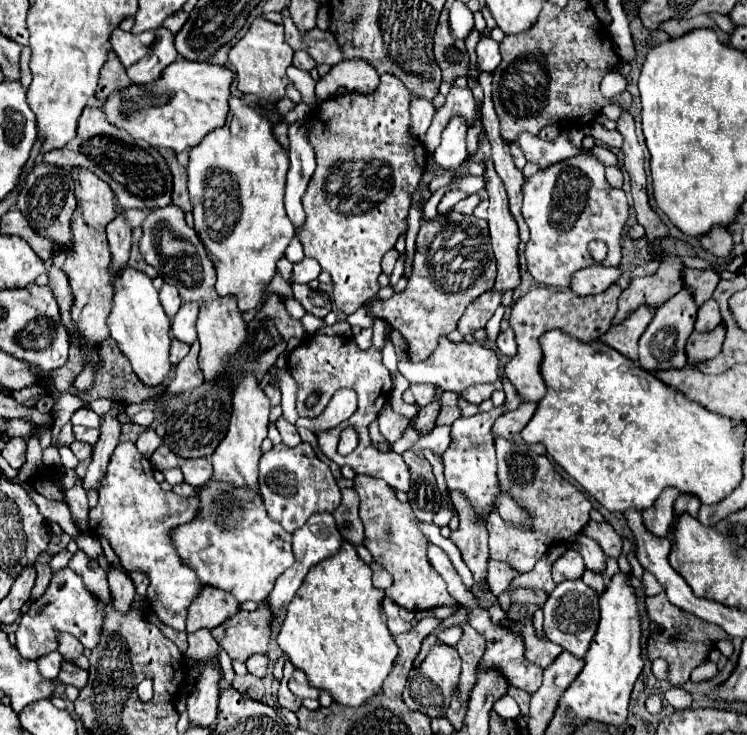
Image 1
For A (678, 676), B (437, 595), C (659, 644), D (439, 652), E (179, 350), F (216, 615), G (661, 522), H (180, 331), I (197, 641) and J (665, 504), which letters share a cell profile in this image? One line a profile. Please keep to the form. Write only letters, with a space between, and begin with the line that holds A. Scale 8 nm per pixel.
A C
B
D
E
F
G J
H
I

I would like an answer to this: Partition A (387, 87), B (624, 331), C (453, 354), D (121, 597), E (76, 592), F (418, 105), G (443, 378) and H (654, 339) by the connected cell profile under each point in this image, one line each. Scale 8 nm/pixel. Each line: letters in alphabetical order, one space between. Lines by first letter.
A
B
C G
D
E
F
H

